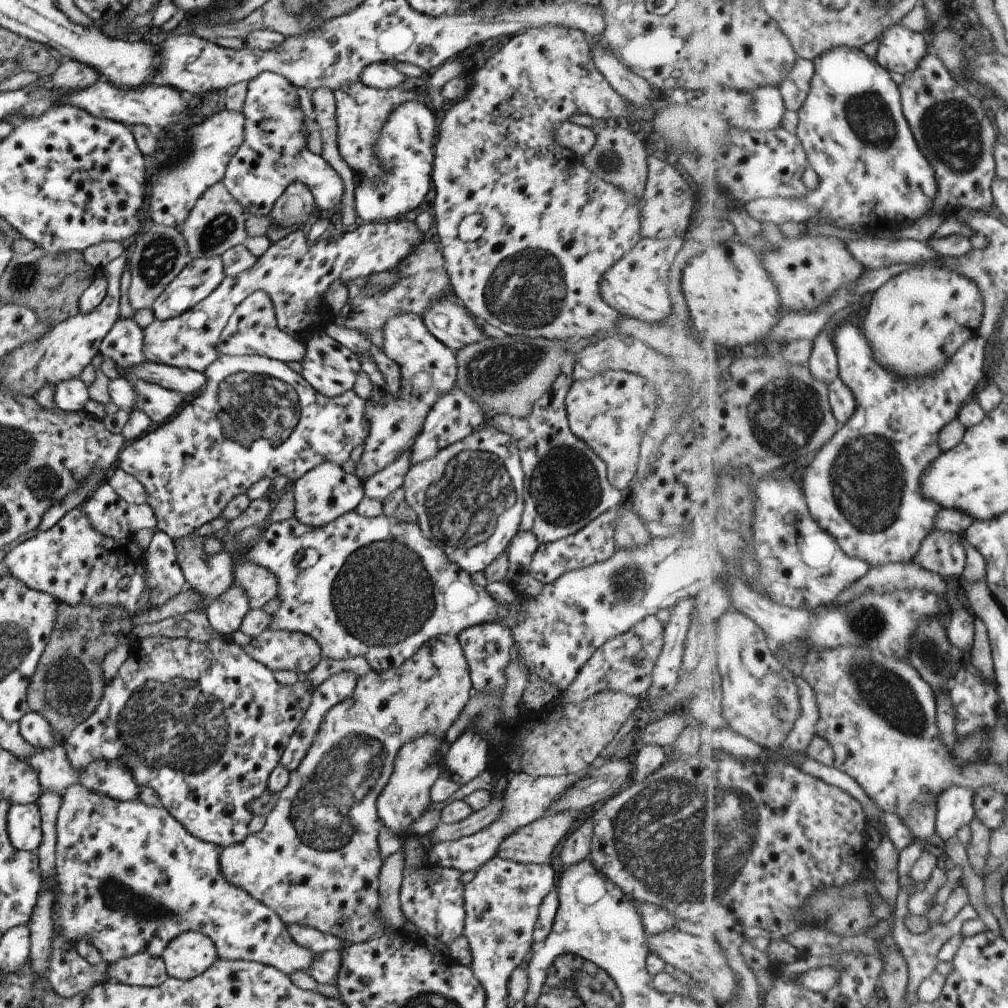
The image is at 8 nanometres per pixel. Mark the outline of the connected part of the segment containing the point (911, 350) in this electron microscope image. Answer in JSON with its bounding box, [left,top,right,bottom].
[864,266,985,377]

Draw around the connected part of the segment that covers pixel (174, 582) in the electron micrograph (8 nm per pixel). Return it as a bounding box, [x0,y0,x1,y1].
[132,530,186,616]

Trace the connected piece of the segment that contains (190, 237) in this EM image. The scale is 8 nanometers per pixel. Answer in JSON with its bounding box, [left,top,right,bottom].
[181,181,248,259]

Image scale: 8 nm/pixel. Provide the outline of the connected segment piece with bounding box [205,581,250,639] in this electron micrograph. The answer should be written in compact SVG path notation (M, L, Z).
M235 581L219 598L208 601L206 615L210 627L222 638L231 636L240 629L244 616L249 612L246 594Z

